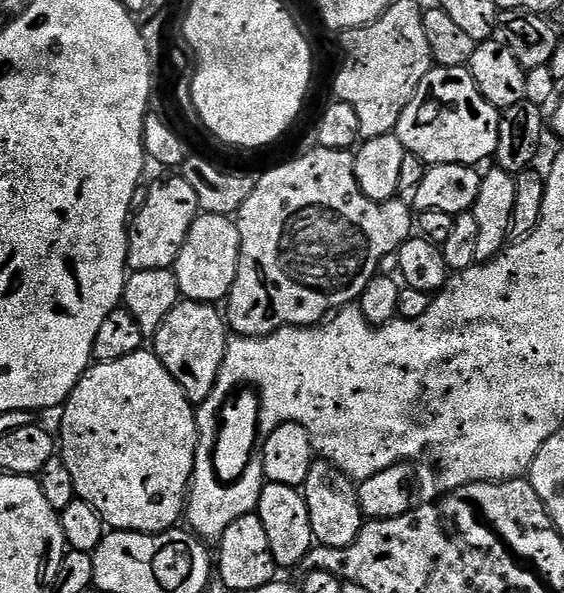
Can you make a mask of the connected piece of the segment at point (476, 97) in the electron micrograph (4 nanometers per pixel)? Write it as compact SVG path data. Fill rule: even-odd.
M433 65L429 74L418 84L418 92L406 104L398 120L395 134L408 149L409 155L418 157L428 166L462 164L479 167L493 157L498 148L501 111L482 96L474 76L467 66L450 68Z

